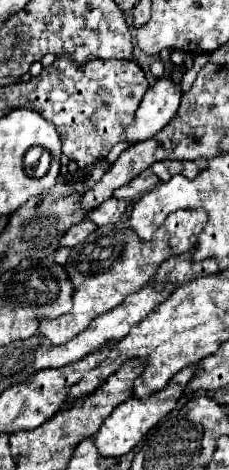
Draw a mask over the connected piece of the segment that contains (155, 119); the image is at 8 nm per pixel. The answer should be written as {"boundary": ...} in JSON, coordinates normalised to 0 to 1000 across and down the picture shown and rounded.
{"boundary":[[[703,164],[642,189],[598,240],[590,262],[555,274],[563,300],[633,300],[694,283],[773,240],[790,185],[747,164]]]}

